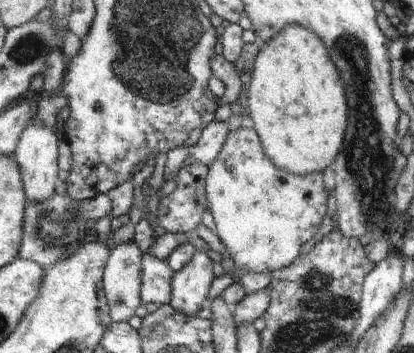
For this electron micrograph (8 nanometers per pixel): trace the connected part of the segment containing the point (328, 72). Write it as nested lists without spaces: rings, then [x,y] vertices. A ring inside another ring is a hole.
[[[292,23],[291,25],[283,26],[274,38],[271,38],[265,44],[260,44],[260,50],[254,60],[251,82],[247,88],[247,113],[253,120],[253,128],[258,133],[261,145],[263,146],[265,155],[279,168],[293,175],[307,175],[316,171],[323,172],[327,166],[332,166],[336,155],[342,148],[344,142],[347,120],[348,120],[348,105],[343,82],[341,81],[339,70],[333,64],[329,57],[326,45],[320,40],[320,37],[305,26]]]

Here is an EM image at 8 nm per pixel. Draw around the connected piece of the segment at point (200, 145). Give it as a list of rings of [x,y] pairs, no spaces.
[[[212,120],[202,129],[199,141],[192,147],[190,155],[208,168],[218,156],[229,132],[227,122]]]

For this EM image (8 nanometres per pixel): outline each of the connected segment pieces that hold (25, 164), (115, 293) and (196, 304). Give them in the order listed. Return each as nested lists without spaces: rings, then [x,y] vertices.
[[[32,120],[18,141],[15,152],[12,154],[18,163],[28,203],[43,203],[49,201],[56,194],[56,180],[59,177],[58,145],[60,138],[57,137],[50,127],[45,127]]]
[[[134,240],[116,246],[109,254],[102,284],[114,322],[128,322],[141,300],[142,255]]]
[[[204,250],[196,251],[189,263],[172,277],[172,292],[168,304],[183,315],[194,316],[207,306],[214,279],[211,258]]]

